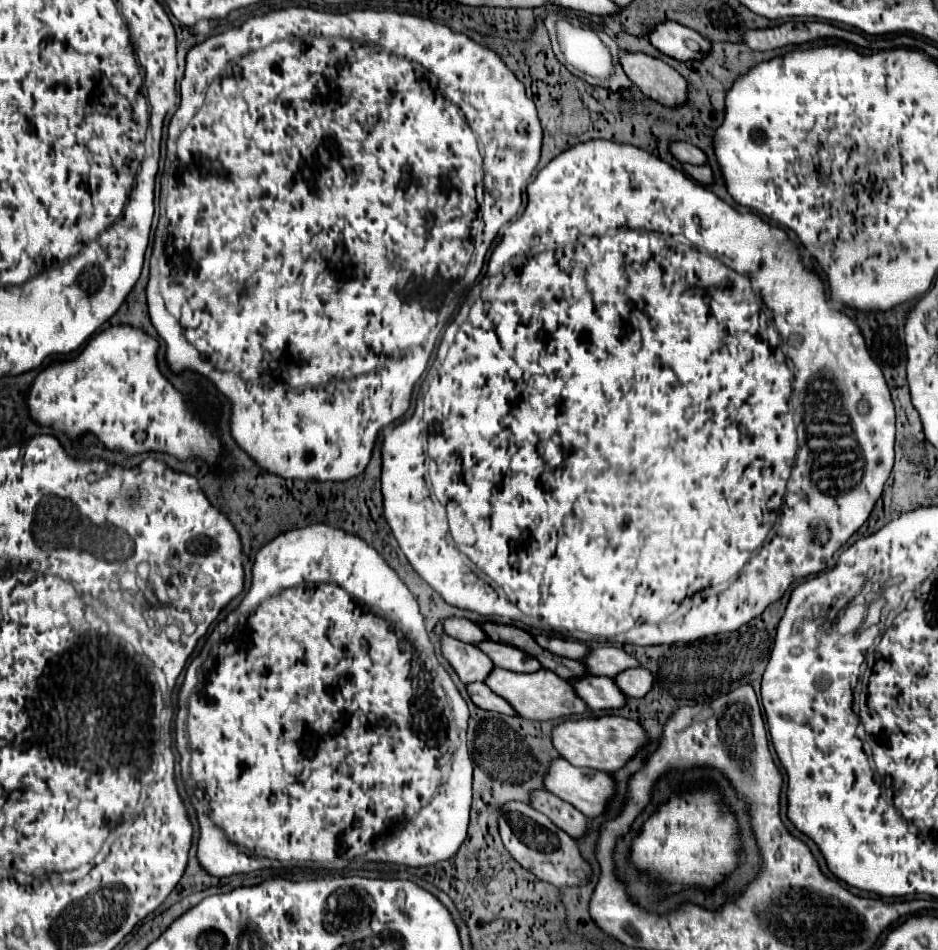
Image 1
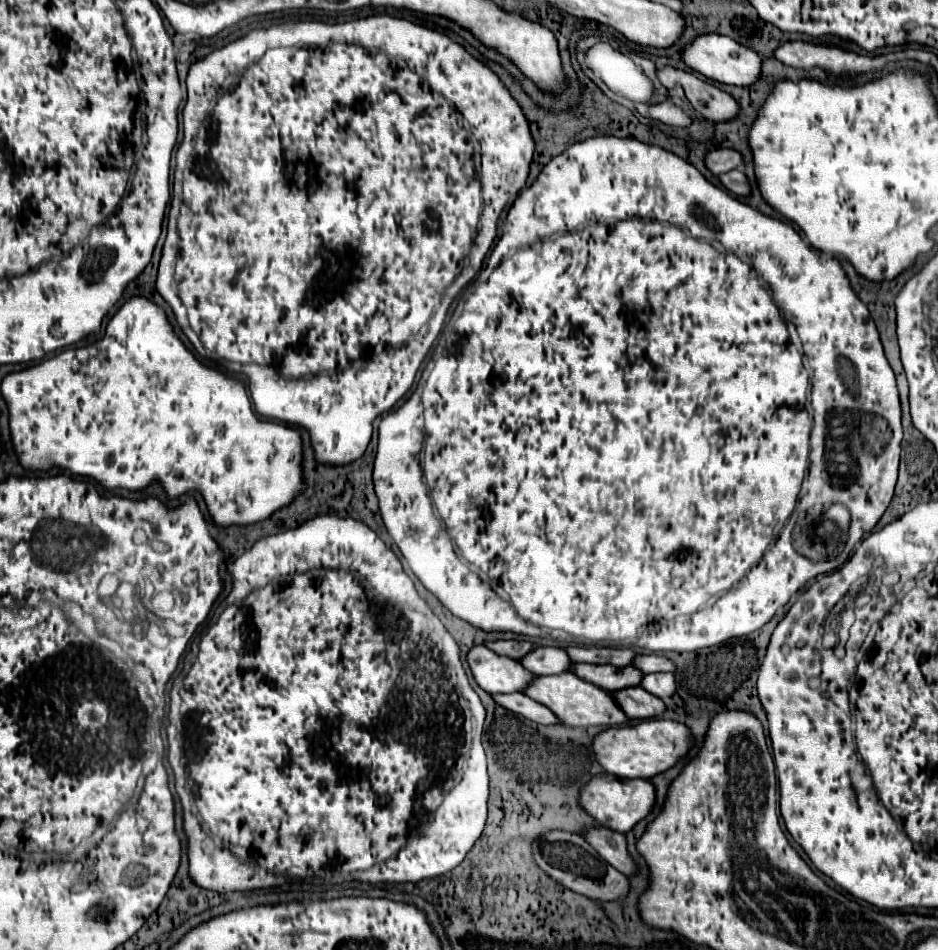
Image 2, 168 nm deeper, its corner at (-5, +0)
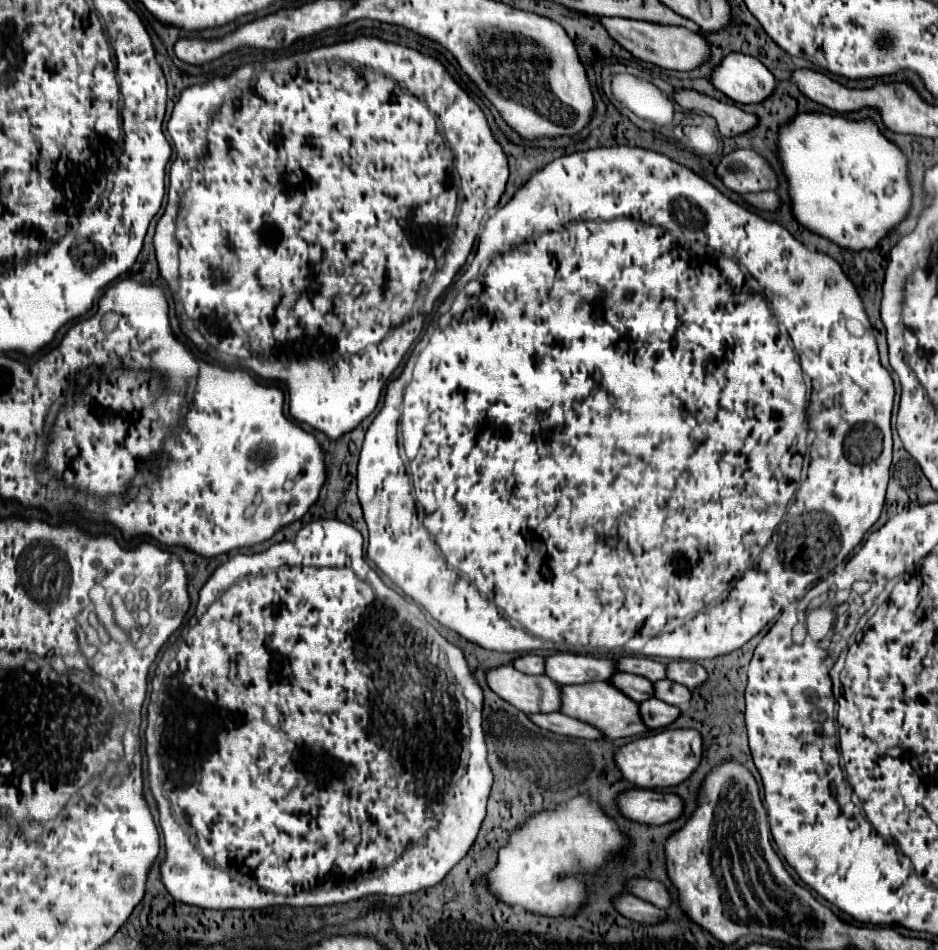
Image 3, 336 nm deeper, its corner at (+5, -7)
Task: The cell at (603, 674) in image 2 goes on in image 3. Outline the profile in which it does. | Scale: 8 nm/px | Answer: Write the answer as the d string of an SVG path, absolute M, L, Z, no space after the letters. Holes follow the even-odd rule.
M618 673L614 679L612 679L612 685L616 685L618 689L624 689L624 693L642 703L642 701L648 701L654 697L654 683L648 681L646 677L640 677L640 675L632 675L632 673Z

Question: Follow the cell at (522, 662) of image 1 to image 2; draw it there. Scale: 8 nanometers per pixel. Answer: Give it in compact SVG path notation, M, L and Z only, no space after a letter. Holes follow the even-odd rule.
M538 648L532 650L530 654L526 654L526 658L520 658L520 664L526 666L526 670L530 670L532 674L560 674L566 672L572 664L572 660L568 658L568 654L562 648Z

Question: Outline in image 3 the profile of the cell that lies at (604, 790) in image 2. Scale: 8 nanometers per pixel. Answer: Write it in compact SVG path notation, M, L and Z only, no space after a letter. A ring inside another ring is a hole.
M626 791L618 797L618 805L624 817L646 825L670 823L684 811L684 801L678 795L656 791Z

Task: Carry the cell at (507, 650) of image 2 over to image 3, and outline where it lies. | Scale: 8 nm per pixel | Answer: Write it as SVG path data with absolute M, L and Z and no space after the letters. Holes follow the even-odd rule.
M524 655L516 659L514 667L522 673L532 673L532 675L544 675L546 669L546 657L542 655Z

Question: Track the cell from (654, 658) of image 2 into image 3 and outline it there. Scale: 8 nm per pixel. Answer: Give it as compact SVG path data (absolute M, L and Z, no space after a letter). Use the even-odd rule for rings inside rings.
M670 661L668 665L668 679L682 683L690 689L698 689L708 681L708 671L694 661Z

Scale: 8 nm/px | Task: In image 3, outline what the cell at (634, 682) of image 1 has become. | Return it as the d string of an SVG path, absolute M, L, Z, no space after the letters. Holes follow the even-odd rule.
M668 679L656 681L656 683L654 683L654 689L656 689L654 695L656 695L658 699L662 699L662 701L666 701L666 703L670 703L670 705L676 705L676 707L686 705L686 703L690 703L690 699L692 699L692 691L690 691L688 687L676 685L674 681L668 681Z

